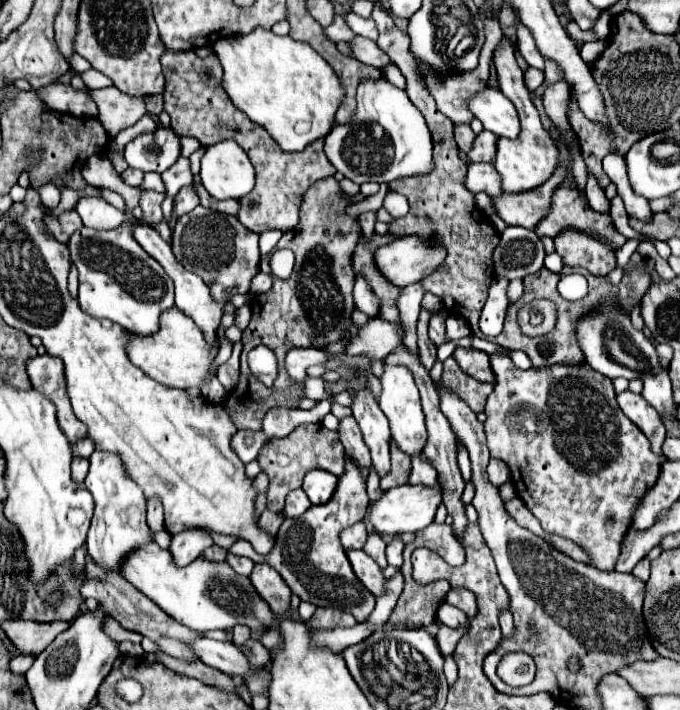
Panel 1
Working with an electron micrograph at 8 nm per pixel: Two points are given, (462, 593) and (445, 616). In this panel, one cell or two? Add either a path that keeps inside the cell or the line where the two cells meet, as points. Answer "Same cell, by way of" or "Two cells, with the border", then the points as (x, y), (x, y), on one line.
Two cells, with the border (445, 600), (446, 602), (448, 602), (448, 604), (452, 604), (452, 606), (455, 606), (457, 609), (462, 610), (464, 614), (467, 614), (467, 617)

